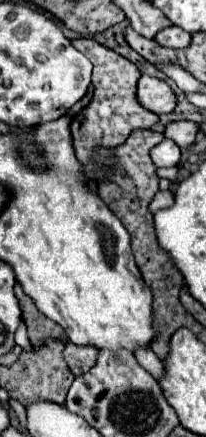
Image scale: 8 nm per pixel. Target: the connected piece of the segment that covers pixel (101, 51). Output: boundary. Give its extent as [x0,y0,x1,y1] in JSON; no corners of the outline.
[70,39,158,165]

